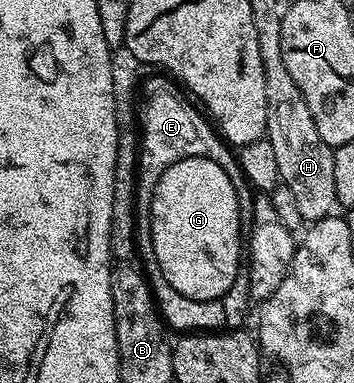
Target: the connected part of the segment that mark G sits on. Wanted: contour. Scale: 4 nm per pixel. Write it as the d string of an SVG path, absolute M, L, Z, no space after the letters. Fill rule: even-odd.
M187 157L183 161L175 161L175 165L171 165L171 169L167 169L155 185L151 217L151 241L155 245L159 269L163 269L167 282L178 293L183 293L183 297L197 301L221 300L227 289L231 289L231 281L235 281L235 273L239 269L239 249L243 245L239 229L239 197L235 193L235 185L231 185L231 177L227 177L227 173L223 173L223 169L207 157Z

